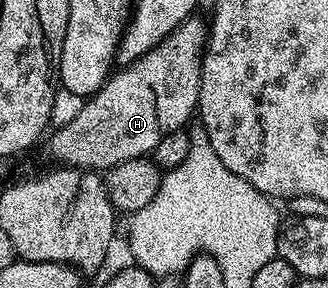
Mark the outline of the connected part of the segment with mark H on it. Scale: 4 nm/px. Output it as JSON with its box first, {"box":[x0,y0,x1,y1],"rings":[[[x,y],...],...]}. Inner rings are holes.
{"box":[50,16,208,172],"rings":[[[199,16],[189,17],[172,34],[165,36],[165,40],[157,44],[157,48],[145,52],[145,56],[141,56],[136,62],[119,68],[123,70],[116,69],[106,84],[84,101],[81,112],[77,112],[77,120],[50,131],[51,158],[55,161],[52,163],[76,170],[106,172],[125,160],[150,155],[165,136],[184,129],[198,109],[203,52],[207,48],[208,37],[208,23],[204,19],[202,22]]]}

